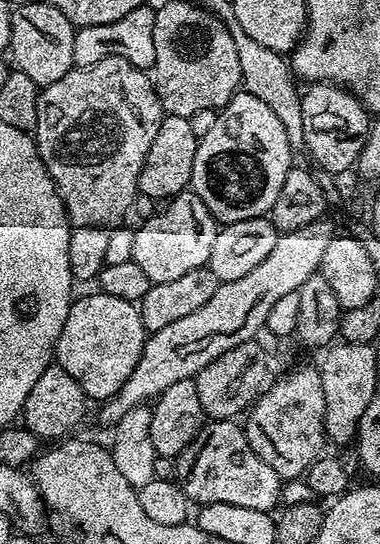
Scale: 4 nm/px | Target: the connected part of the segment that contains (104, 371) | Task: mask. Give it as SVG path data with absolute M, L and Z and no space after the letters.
M102 292L94 293L72 301L65 328L61 328L61 336L55 345L55 358L57 364L81 384L88 399L106 400L119 393L125 380L129 380L129 372L137 368L149 332L143 326L136 303L117 300L117 296Z

